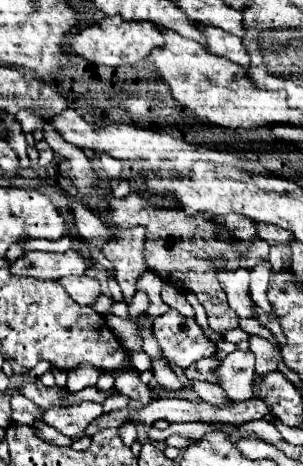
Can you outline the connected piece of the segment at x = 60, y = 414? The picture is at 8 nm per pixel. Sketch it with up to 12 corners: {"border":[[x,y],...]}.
{"border":[[96,402],[50,408],[42,420],[66,436],[82,436],[102,414]]}

